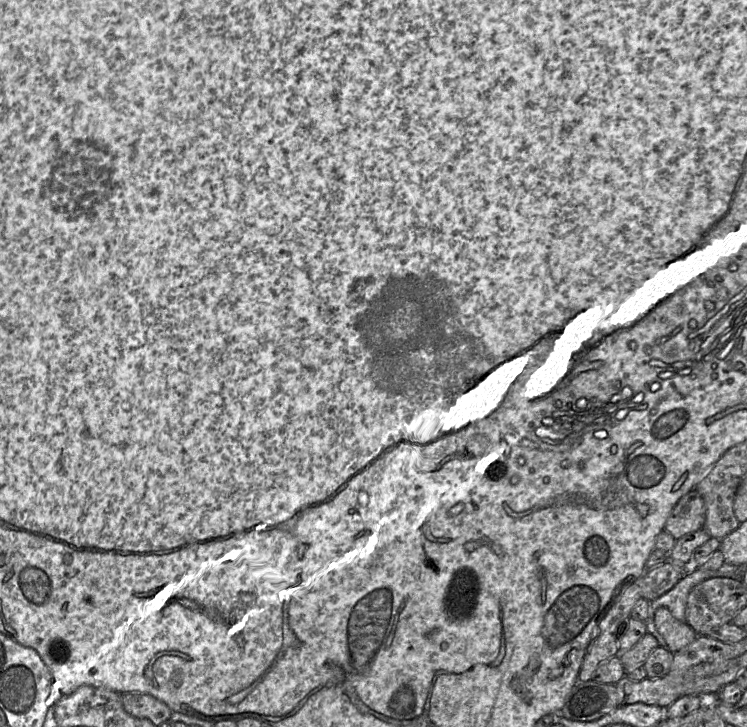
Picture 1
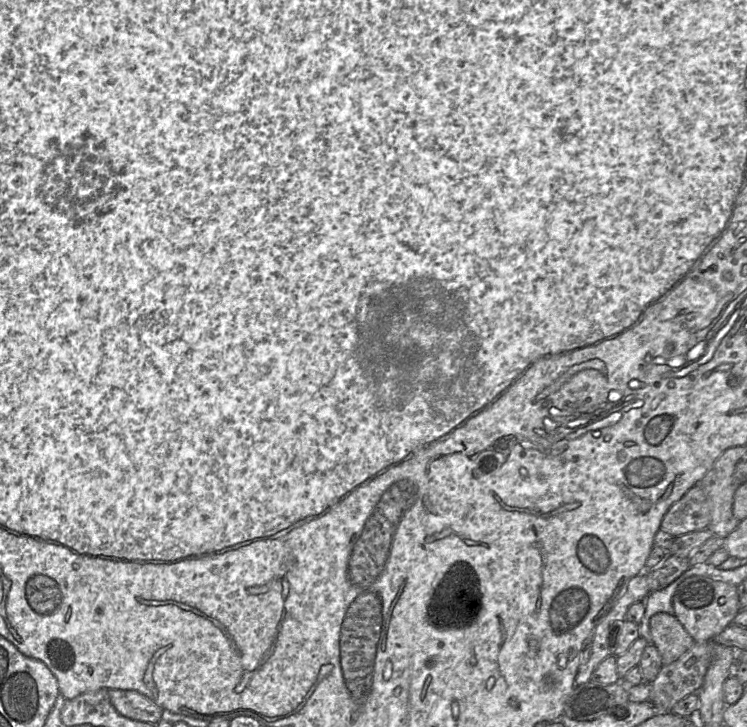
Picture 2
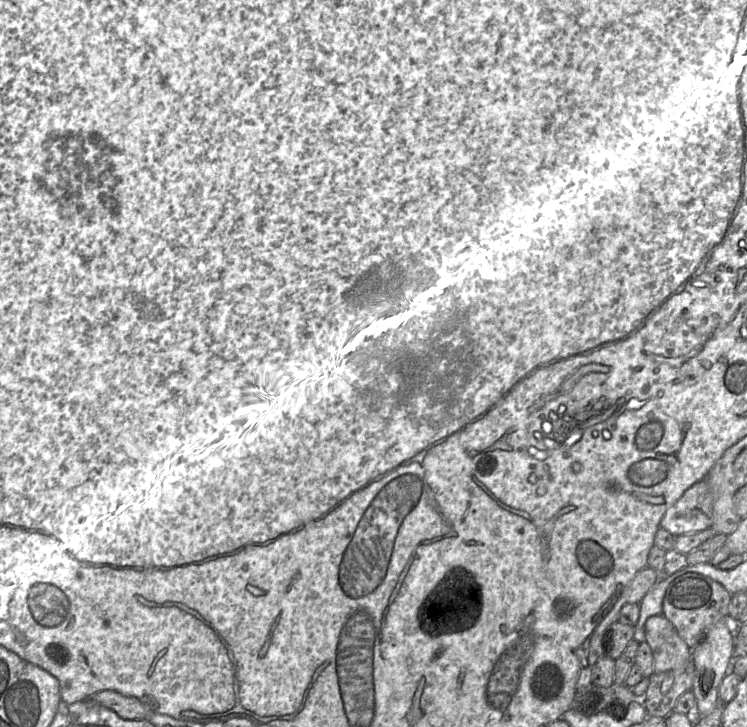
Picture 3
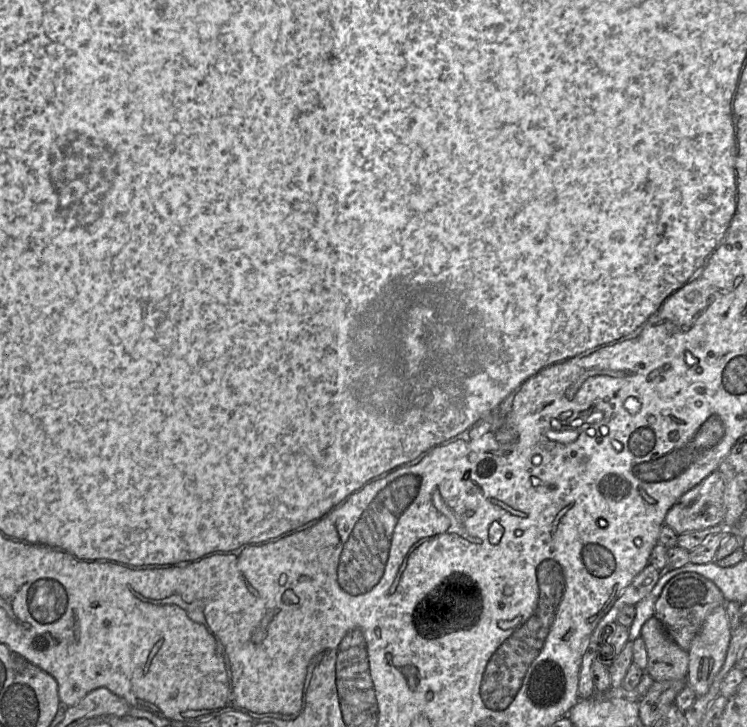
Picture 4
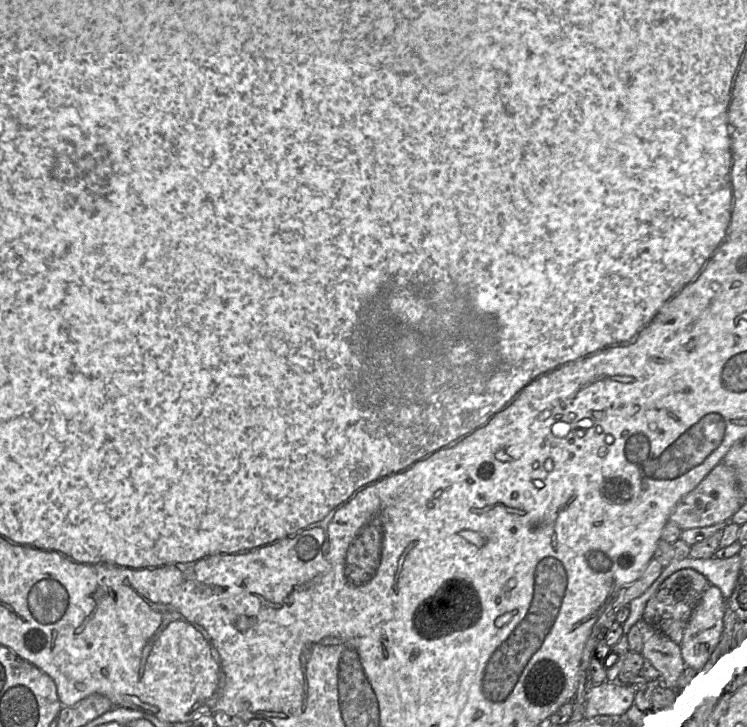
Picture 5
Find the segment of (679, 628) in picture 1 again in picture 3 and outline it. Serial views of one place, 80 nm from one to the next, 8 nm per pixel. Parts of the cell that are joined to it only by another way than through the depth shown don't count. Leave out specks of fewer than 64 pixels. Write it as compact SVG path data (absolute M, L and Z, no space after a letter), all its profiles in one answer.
M665 616L649 617L644 630L646 642L653 653L655 673L679 669L690 661L692 649Z

